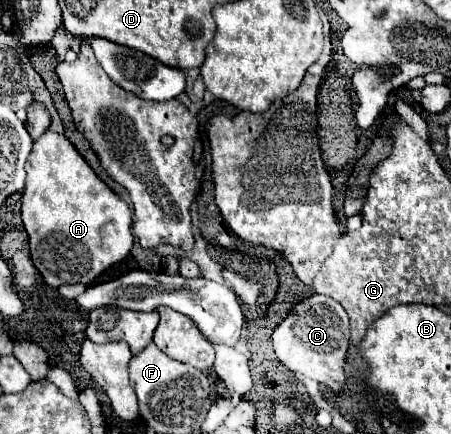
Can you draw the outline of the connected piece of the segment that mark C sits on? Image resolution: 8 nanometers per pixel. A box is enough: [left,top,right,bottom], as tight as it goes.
[273,294,349,392]

